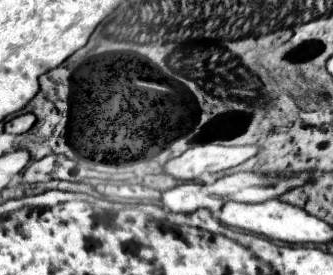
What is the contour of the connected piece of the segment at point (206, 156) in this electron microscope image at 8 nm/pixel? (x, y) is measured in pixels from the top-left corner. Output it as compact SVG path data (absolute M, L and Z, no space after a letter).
M195 144L179 158L167 162L165 172L181 178L181 180L197 180L205 172L221 172L233 166L243 164L245 160L253 158L257 148L253 146L215 146L215 144Z

